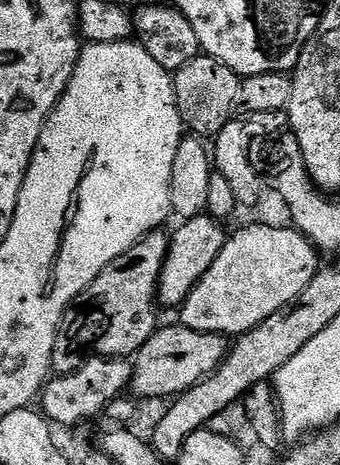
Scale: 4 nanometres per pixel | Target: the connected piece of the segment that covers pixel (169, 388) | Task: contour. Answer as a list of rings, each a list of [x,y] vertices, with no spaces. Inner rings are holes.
[[[180,323],[169,325],[166,329],[165,326],[158,328],[132,358],[132,396],[137,399],[142,399],[141,397],[173,399],[186,393],[192,385],[197,385],[205,377],[210,377],[220,367],[229,347],[230,342],[219,333],[200,333]]]

